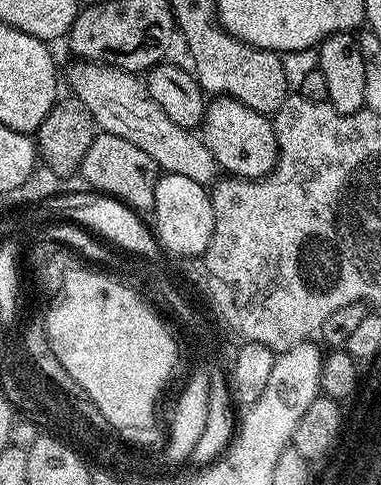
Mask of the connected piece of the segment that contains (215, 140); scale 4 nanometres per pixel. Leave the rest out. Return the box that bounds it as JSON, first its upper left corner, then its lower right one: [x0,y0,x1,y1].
[200,96,278,180]

